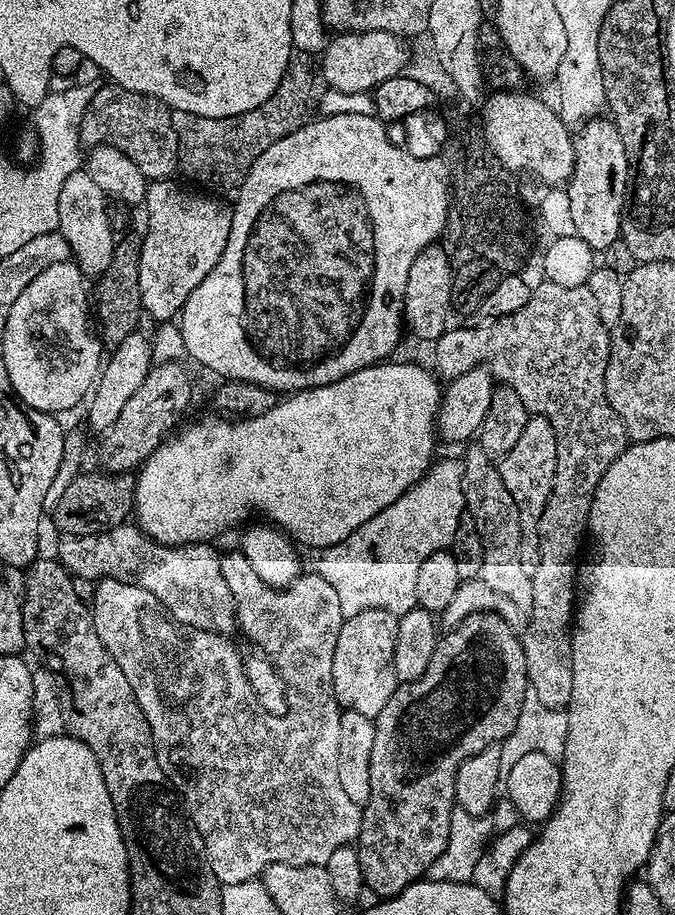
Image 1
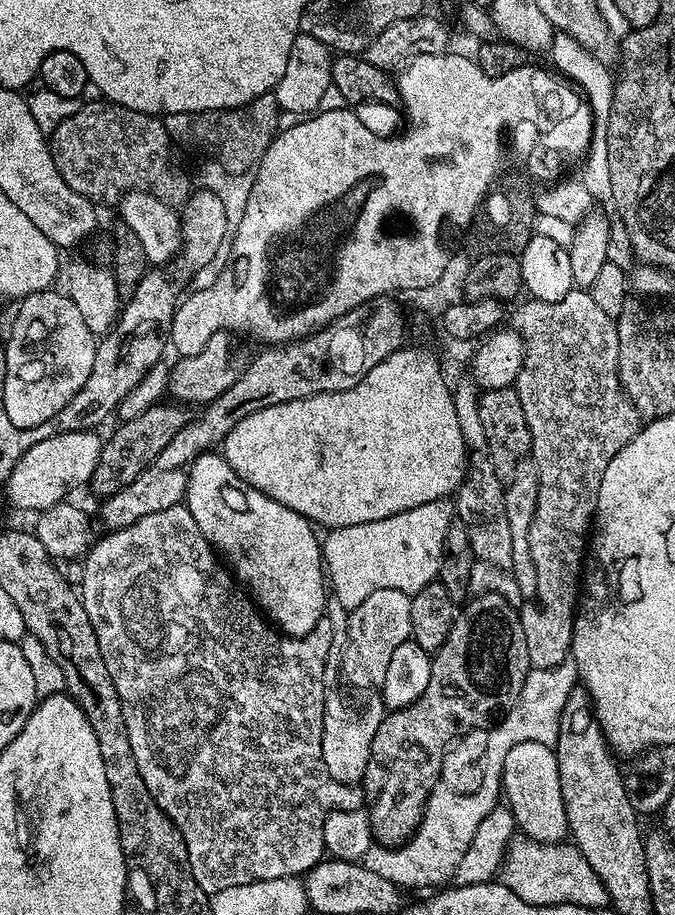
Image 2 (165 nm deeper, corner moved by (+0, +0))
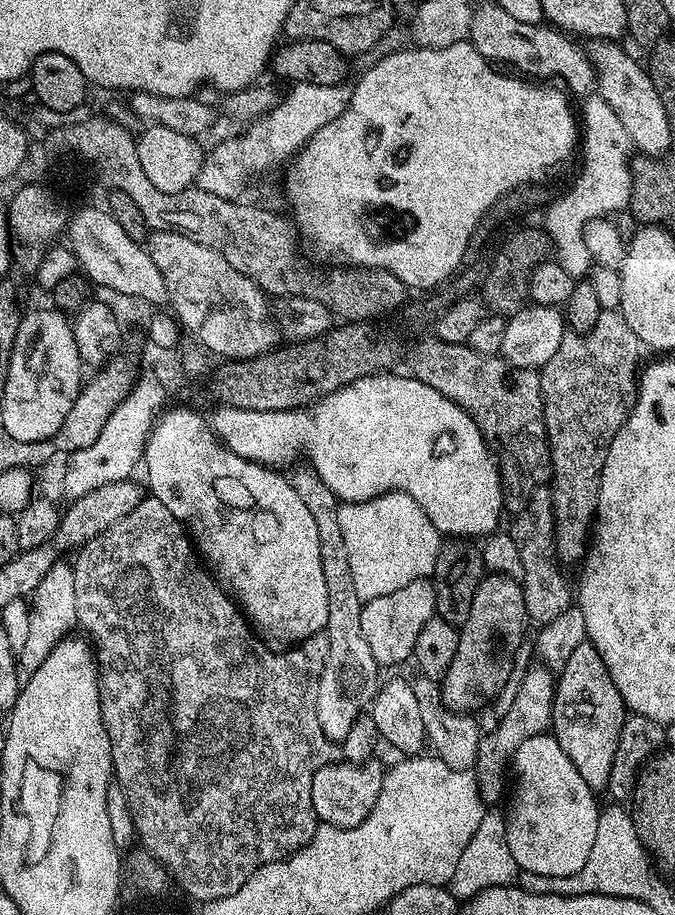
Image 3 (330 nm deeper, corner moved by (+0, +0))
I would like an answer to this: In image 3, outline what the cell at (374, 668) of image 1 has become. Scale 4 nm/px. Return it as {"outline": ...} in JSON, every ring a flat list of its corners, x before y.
{"outline":[[431,579,415,580,409,582,407,586,402,586,394,590,394,594,382,594,382,598,370,598,363,601,362,610,362,634,366,634,366,643,370,646,370,654,374,654,377,664,387,666,387,664,400,664,403,660,411,661,415,650,415,643,418,641,418,634,422,631,422,626,428,620,436,616,436,591]]}

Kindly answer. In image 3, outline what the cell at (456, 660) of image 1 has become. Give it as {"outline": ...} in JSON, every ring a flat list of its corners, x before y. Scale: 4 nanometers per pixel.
{"outline":[[488,574,481,580,478,590,474,590,474,602,470,602,470,614,466,617,466,622,459,625,460,637,458,638,458,650,453,661,450,662,449,668,446,670,442,679,442,700,447,707,465,714,471,713,472,708,480,708,487,702,491,696,496,696,504,688,504,683,512,676,512,659,516,656,516,651,520,648,520,643,524,640,524,631,530,628,528,611,526,610,526,602,524,601,524,586,521,581,515,580,511,576]]}

